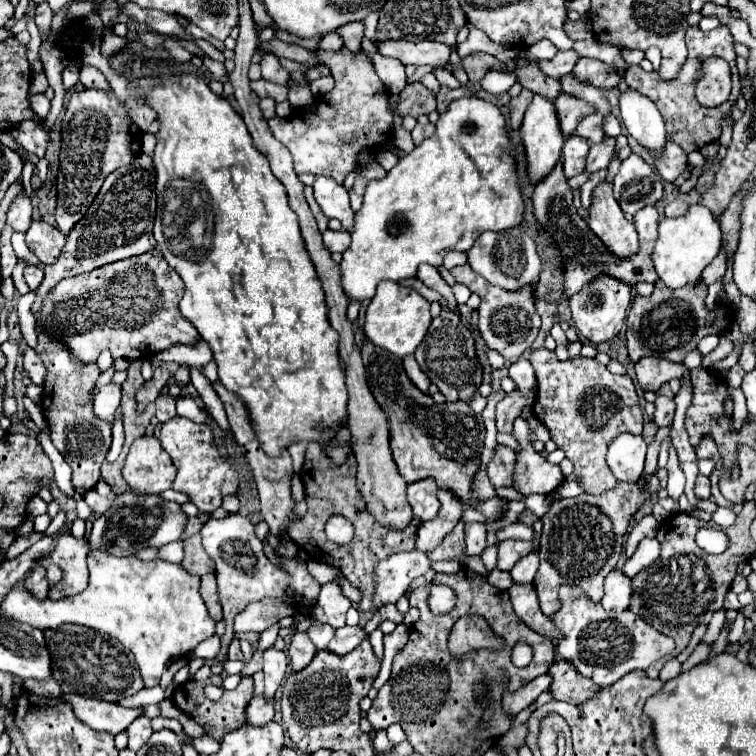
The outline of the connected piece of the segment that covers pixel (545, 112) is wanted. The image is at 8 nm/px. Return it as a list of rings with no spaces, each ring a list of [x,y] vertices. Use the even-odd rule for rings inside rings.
[[[539,94],[534,96],[520,126],[520,136],[526,148],[528,176],[536,184],[556,166],[560,150],[568,140],[560,132],[554,100],[544,100]]]

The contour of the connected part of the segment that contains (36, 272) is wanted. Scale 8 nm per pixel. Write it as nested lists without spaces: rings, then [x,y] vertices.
[[[28,266],[24,270],[24,280],[30,286],[30,290],[36,290],[40,286],[40,282],[42,282],[42,270],[38,266]]]

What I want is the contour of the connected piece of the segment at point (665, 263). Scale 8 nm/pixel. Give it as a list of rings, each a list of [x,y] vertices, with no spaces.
[[[690,204],[688,212],[680,218],[664,218],[658,228],[660,236],[654,246],[654,266],[664,280],[668,288],[682,288],[686,284],[698,282],[702,276],[702,270],[716,258],[720,246],[722,246],[722,232],[718,220],[712,216],[712,212],[702,204]]]

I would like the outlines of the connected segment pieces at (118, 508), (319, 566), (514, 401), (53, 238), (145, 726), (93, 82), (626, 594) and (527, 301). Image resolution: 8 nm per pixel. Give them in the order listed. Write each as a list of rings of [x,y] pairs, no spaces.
[[[124,492],[116,496],[110,510],[94,522],[88,542],[90,542],[90,550],[102,548],[116,556],[134,556],[140,548],[148,548],[148,546],[158,548],[178,540],[180,534],[184,532],[186,522],[188,518],[182,512],[180,504],[176,502],[164,502],[158,496],[148,496],[140,500],[132,492]]]
[[[308,560],[306,568],[308,568],[308,572],[312,572],[312,576],[314,576],[320,584],[328,584],[328,582],[334,580],[336,574],[340,574],[338,568],[332,568],[332,566],[328,566],[326,562],[318,562],[318,560]]]
[[[536,386],[528,394],[522,394],[518,388],[512,394],[504,394],[504,398],[496,404],[496,428],[500,432],[512,434],[512,422],[522,414],[524,408],[532,408],[536,400]]]
[[[42,220],[32,222],[30,230],[26,232],[26,244],[42,264],[54,264],[60,256],[64,242],[66,242],[66,236],[58,228]]]
[[[148,716],[136,718],[136,720],[126,728],[126,732],[128,732],[128,748],[136,752],[142,744],[148,742],[148,738],[150,738],[150,734],[152,734],[150,718],[148,718]]]
[[[84,64],[80,70],[80,82],[84,84],[84,88],[102,88],[102,90],[110,88],[110,84],[102,76],[102,72],[94,66],[88,66],[88,64]]]
[[[614,570],[606,576],[604,582],[604,598],[602,598],[602,606],[606,610],[614,610],[614,612],[624,612],[630,606],[630,578],[624,576],[620,570]]]
[[[468,264],[456,266],[450,272],[456,278],[456,282],[466,284],[482,300],[478,312],[480,312],[480,334],[486,346],[498,350],[506,360],[518,360],[522,352],[532,346],[540,330],[540,314],[534,302],[534,288],[522,288],[520,292],[508,292],[504,288],[496,288],[488,284],[488,280],[484,280],[480,274],[472,272]]]

